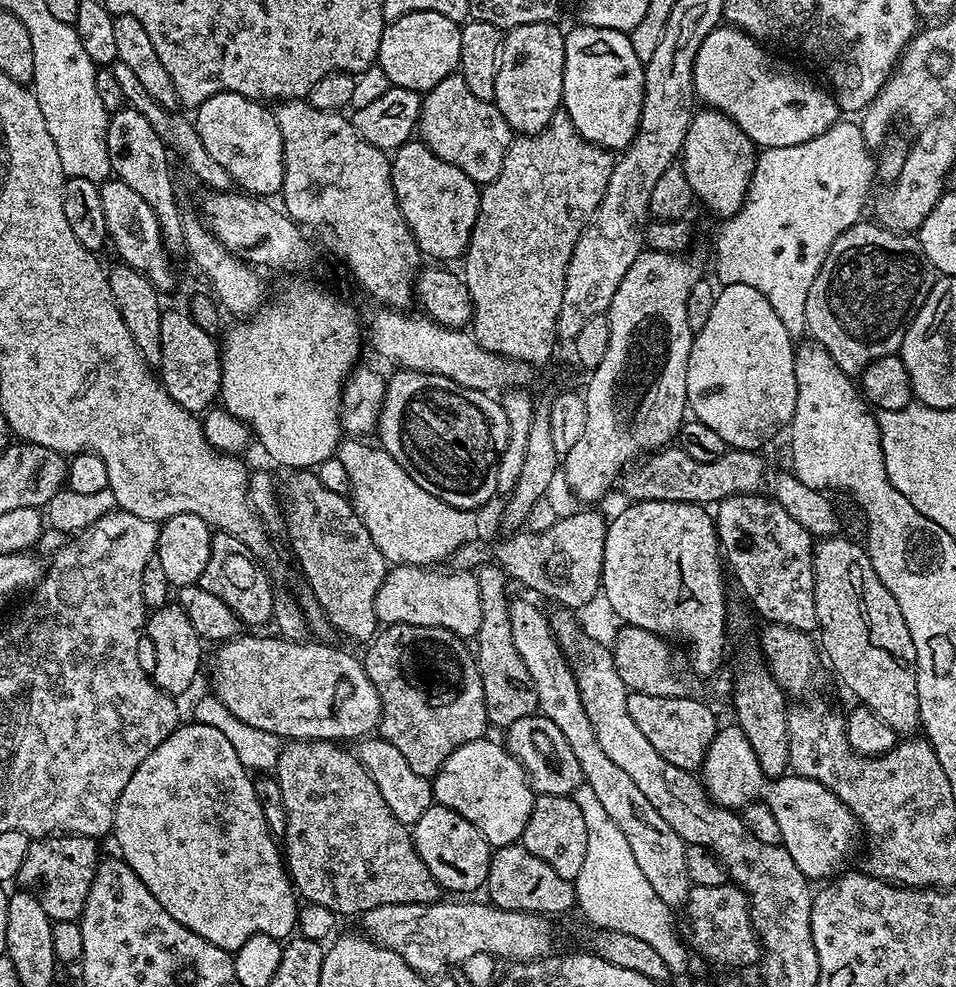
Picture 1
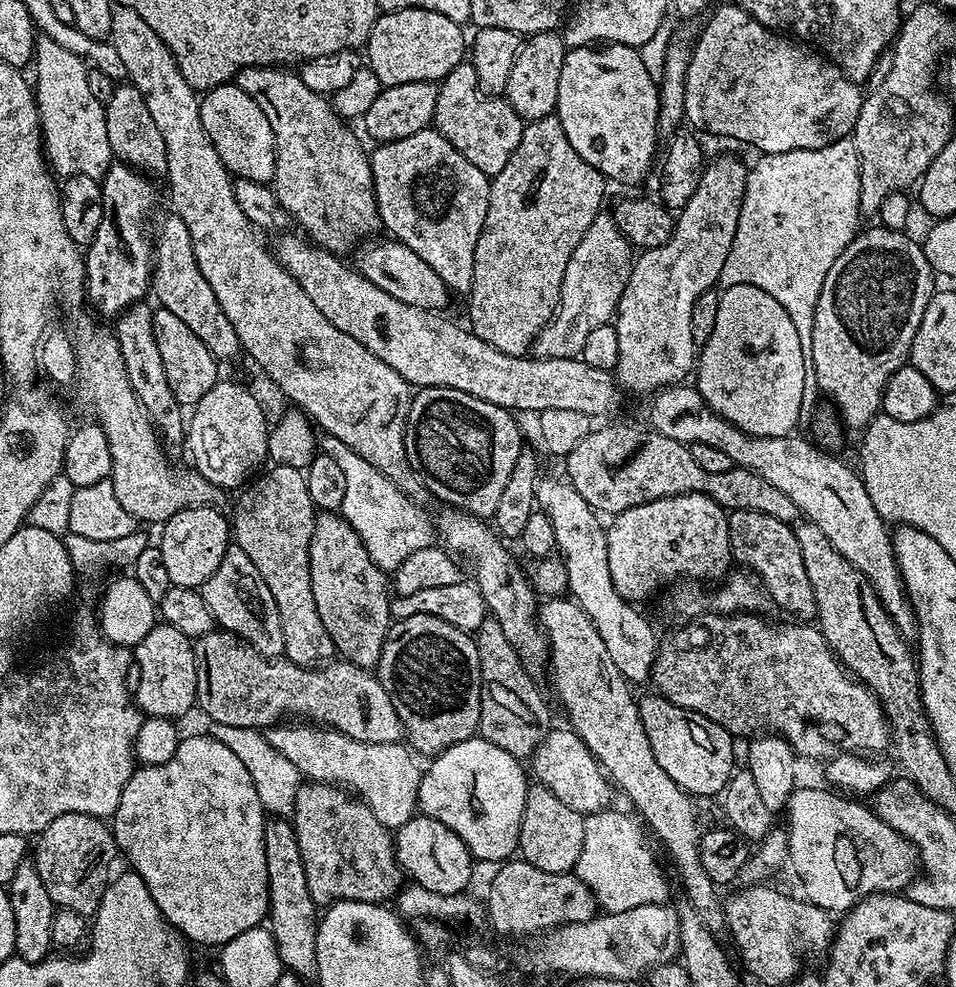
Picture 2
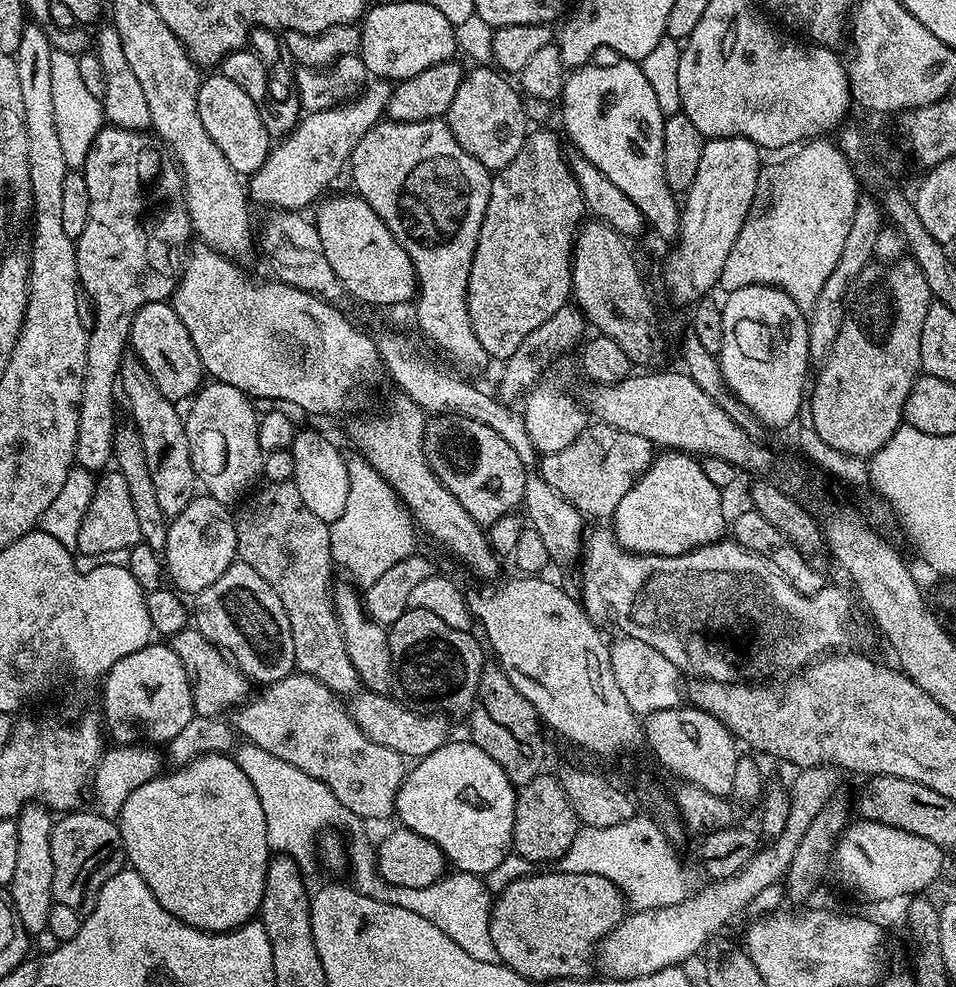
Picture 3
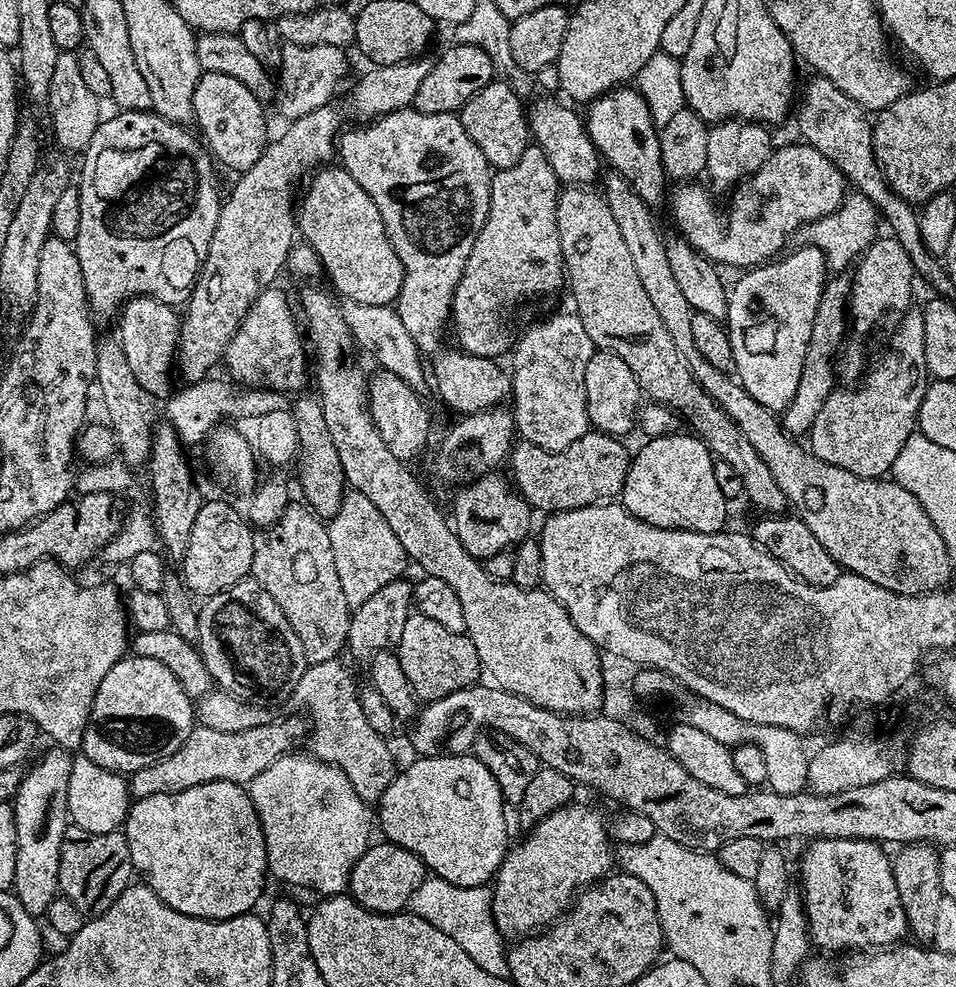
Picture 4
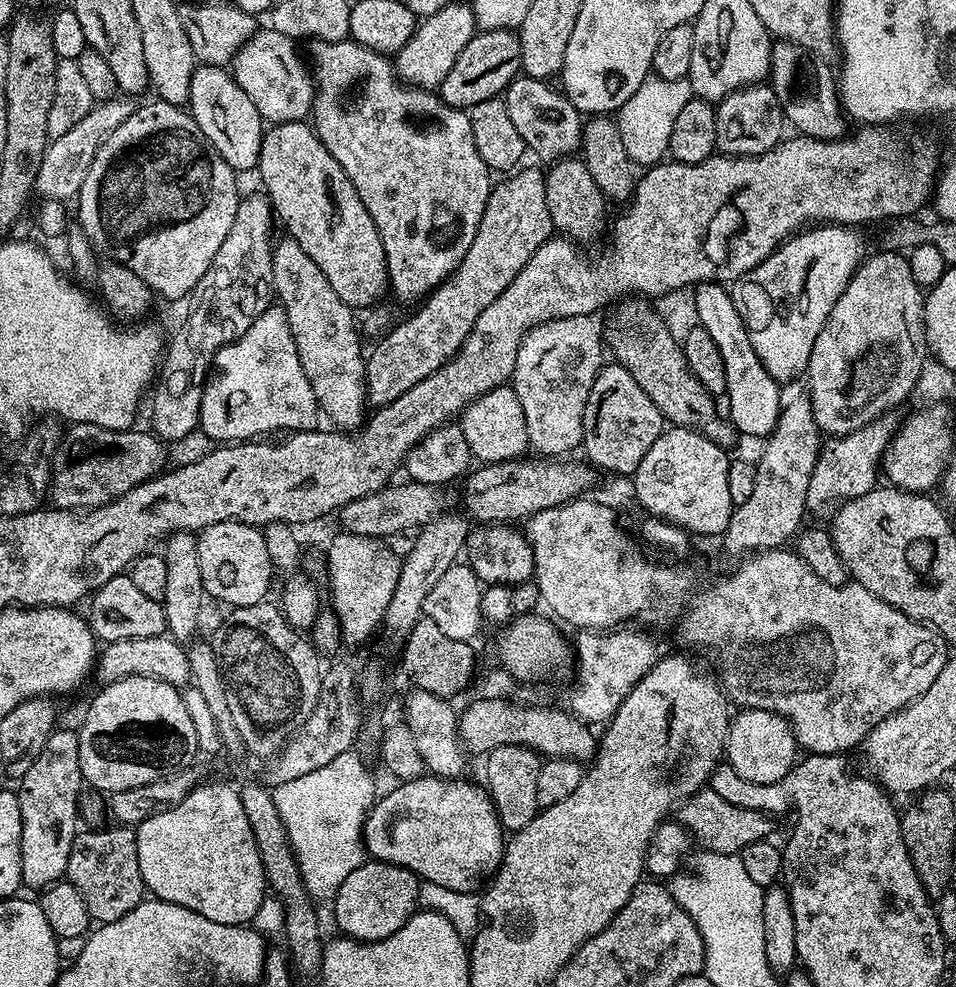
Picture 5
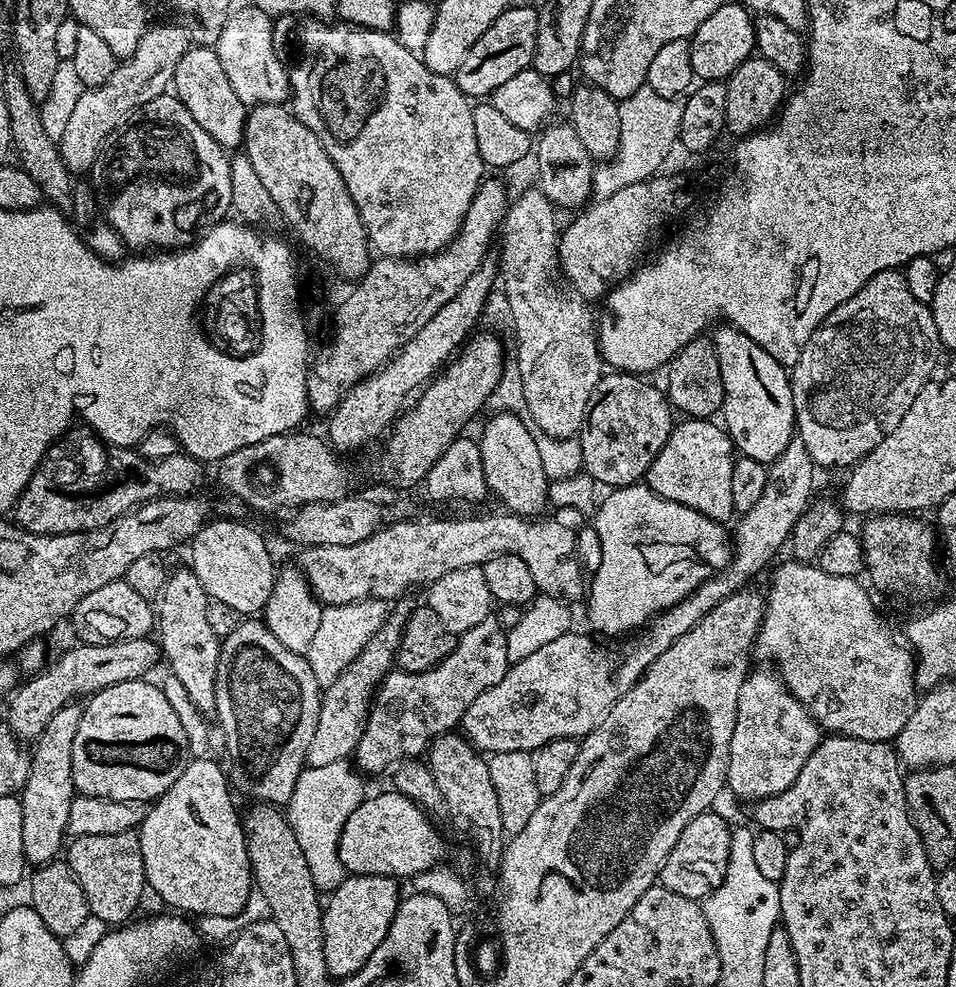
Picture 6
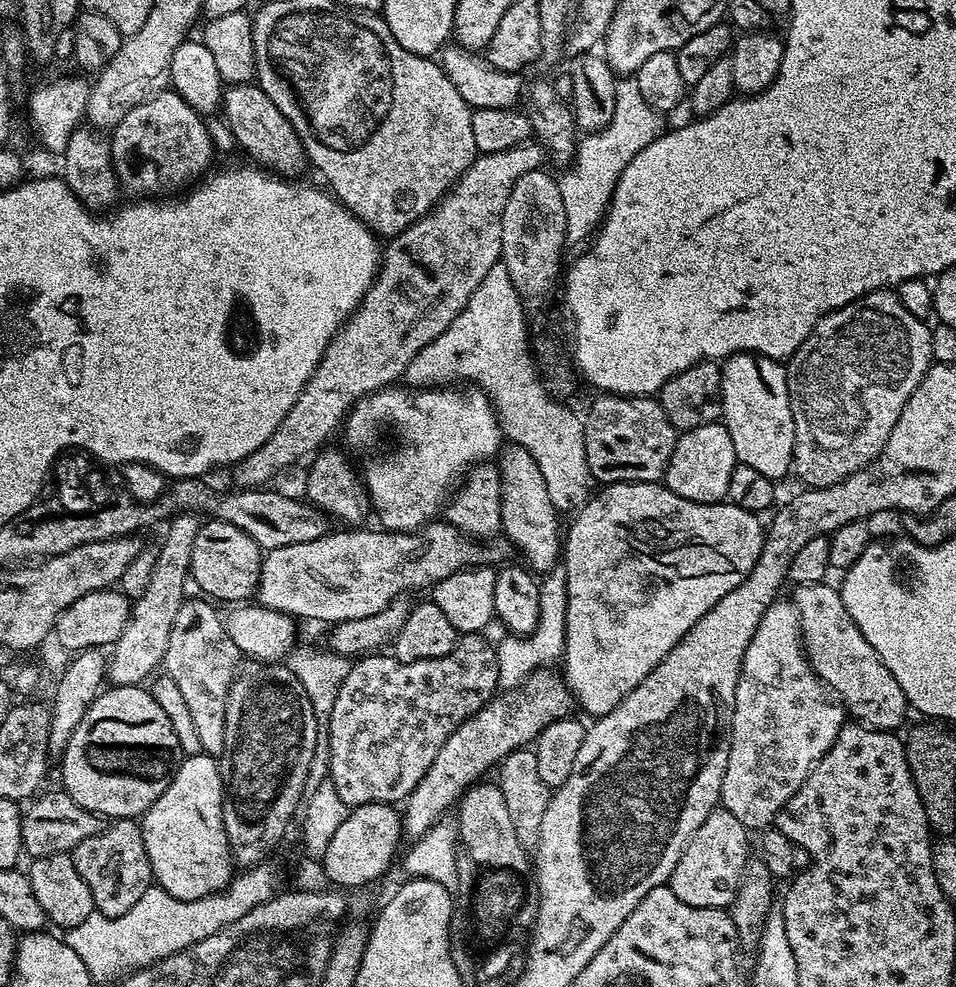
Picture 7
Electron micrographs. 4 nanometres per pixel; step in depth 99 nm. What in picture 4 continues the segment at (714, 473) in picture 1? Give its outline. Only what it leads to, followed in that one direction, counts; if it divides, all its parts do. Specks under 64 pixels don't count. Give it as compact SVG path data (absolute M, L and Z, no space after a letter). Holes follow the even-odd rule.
M595 430L561 452L542 450L527 442L517 443L506 461L507 467L512 467L511 483L532 509L541 508L544 514L615 501L624 488L630 463L630 448L628 452L624 443L623 439Z

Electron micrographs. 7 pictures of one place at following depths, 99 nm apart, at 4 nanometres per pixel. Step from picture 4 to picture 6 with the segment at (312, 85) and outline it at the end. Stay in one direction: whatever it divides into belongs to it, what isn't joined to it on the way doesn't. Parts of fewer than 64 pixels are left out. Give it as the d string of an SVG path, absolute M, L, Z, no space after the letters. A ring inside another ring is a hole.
M254 6L239 8L229 12L226 26L222 26L222 34L218 34L218 42L214 45L218 54L218 62L222 62L222 71L230 81L230 87L234 90L234 94L238 94L238 98L242 98L242 102L246 106L284 104L290 96L289 69L284 68L279 54L276 53L278 40L274 35L273 17L262 14L262 10L258 10Z

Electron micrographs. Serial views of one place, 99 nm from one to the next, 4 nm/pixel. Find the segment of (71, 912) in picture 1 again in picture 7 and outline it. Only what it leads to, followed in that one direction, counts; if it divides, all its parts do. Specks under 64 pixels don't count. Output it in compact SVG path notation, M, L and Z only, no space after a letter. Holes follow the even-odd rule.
M135 819L111 821L107 826L101 827L98 834L82 838L82 842L78 842L70 855L74 866L78 866L78 874L82 874L86 886L90 886L96 911L103 916L118 918L126 914L126 910L133 908L134 902L138 902L138 898L142 898L142 894L153 887L144 830Z

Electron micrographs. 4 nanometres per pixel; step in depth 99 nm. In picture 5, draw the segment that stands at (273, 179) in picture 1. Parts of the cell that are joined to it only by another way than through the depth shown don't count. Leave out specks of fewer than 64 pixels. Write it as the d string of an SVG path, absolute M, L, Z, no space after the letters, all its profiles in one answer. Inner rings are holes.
M200 64L192 71L187 107L200 132L218 150L220 157L231 166L233 172L243 174L257 167L260 162L260 147L266 131L254 102L250 102L246 90L238 86L235 76L227 67L219 68Z

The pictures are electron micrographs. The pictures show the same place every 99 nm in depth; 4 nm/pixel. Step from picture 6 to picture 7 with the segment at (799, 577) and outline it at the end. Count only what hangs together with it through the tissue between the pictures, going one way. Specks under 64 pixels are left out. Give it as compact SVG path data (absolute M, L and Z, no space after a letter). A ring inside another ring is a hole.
M828 582L802 584L795 591L800 634L812 669L835 693L849 717L870 728L899 729L904 715L910 712L906 694L902 694L902 686L898 686L894 674L890 674L874 646L870 646L862 630L858 630L854 618L850 618L850 610L844 605L839 591L833 585L831 588Z

